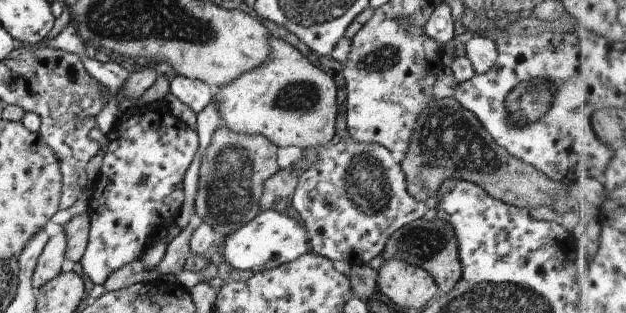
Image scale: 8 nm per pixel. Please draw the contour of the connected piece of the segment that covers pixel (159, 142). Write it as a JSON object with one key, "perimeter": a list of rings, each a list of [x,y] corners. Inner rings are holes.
{"perimeter":[[[135,107],[132,110],[123,112],[119,121],[117,122],[116,130],[111,131],[107,134],[109,138],[107,152],[101,163],[100,175],[93,183],[89,191],[89,201],[88,201],[88,214],[90,215],[90,232],[88,233],[88,244],[83,253],[83,257],[80,261],[82,265],[82,271],[89,276],[89,279],[95,284],[102,285],[105,280],[113,271],[127,265],[127,263],[139,259],[143,255],[147,247],[153,245],[155,242],[155,235],[159,233],[161,229],[174,224],[174,215],[178,214],[181,206],[183,205],[184,200],[184,191],[183,191],[183,180],[184,175],[186,174],[187,169],[191,165],[193,158],[195,157],[196,151],[199,147],[199,136],[196,130],[193,127],[188,127],[186,124],[181,125],[177,119],[151,119],[143,117],[143,107]]]}

